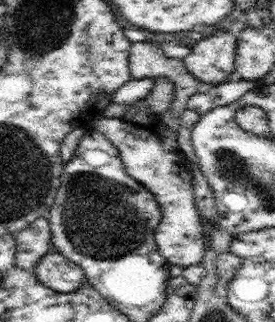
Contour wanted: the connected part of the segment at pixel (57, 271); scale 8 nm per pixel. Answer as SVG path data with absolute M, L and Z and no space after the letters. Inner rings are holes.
M55 250L45 254L34 271L45 286L57 292L73 292L85 282L83 269Z

